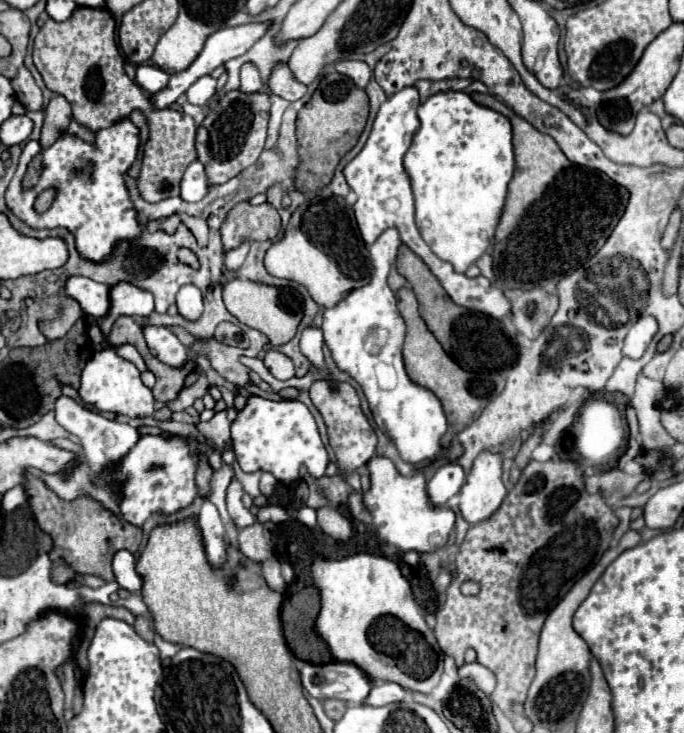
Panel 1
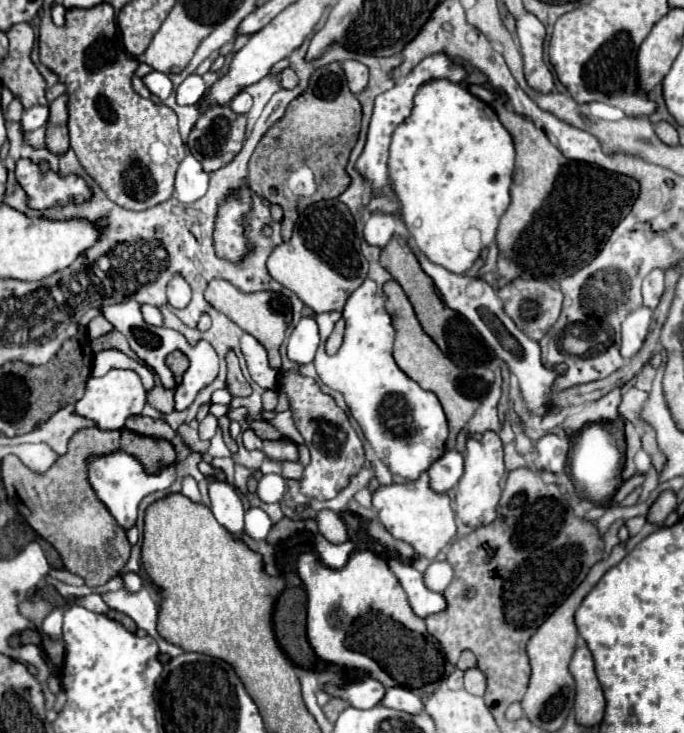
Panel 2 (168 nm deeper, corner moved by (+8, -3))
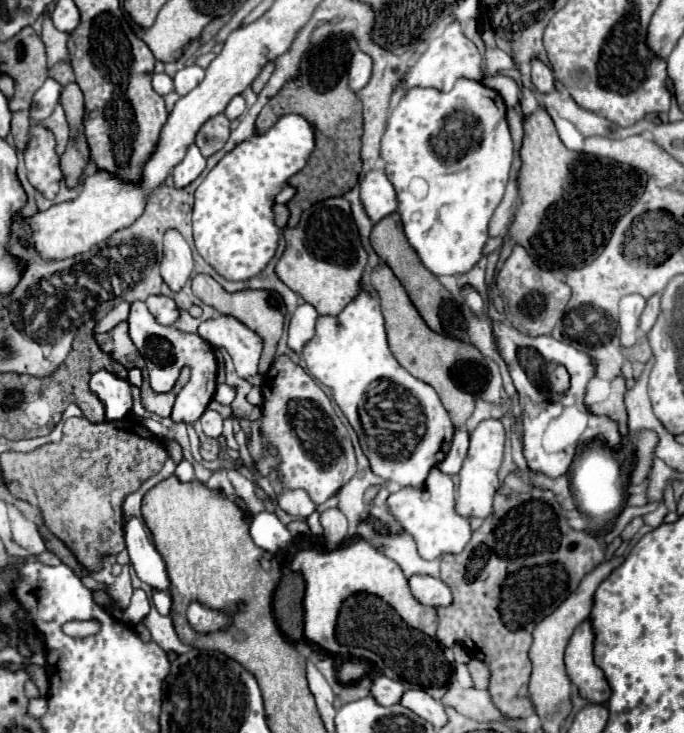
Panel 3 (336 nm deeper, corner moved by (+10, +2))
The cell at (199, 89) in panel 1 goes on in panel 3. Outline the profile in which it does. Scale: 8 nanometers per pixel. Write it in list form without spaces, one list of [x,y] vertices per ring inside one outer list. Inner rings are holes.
[[[197,64],[179,70],[179,72],[175,74],[175,78],[173,78],[173,82],[175,82],[175,92],[177,92],[179,96],[185,96],[189,90],[193,90],[193,88],[203,80],[203,76],[205,76],[205,70],[199,68]]]

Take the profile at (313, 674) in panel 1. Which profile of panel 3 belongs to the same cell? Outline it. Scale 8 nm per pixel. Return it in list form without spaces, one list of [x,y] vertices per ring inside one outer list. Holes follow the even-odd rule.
[[[387,676],[375,678],[373,684],[371,684],[371,696],[377,698],[377,702],[381,706],[399,704],[401,698],[403,698],[403,694],[405,694],[405,684],[397,682],[397,680],[391,680]]]

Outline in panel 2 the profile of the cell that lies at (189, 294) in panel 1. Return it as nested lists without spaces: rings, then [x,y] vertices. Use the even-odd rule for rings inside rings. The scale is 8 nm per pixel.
[[[173,277],[169,287],[167,287],[167,299],[169,305],[175,309],[185,309],[191,301],[191,287],[187,285],[187,281],[183,277]]]

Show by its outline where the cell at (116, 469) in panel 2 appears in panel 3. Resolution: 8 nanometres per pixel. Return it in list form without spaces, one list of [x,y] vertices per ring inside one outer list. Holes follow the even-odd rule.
[[[131,518],[125,522],[125,542],[131,558],[131,566],[135,568],[139,580],[149,584],[155,590],[169,592],[169,576],[165,562],[161,554],[157,552],[155,544],[147,538],[141,522],[137,518]]]

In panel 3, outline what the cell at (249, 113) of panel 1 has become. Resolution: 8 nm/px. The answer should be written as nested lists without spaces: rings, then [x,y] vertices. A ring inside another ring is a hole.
[[[225,114],[213,116],[197,132],[195,144],[199,146],[201,154],[207,158],[207,156],[215,154],[217,150],[221,150],[225,146],[227,138],[229,138],[229,132],[231,132],[231,122],[225,118]]]

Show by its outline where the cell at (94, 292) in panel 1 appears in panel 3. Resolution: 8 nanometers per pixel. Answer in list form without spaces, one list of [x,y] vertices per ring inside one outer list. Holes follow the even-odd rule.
[[[145,302],[131,304],[131,314],[129,314],[127,322],[129,322],[129,336],[131,336],[133,344],[137,346],[141,356],[145,356],[149,386],[155,392],[169,392],[175,386],[175,382],[181,374],[181,368],[185,368],[185,366],[191,368],[189,386],[183,392],[179,392],[177,402],[175,402],[173,412],[171,412],[171,420],[185,422],[185,424],[197,422],[201,418],[201,414],[205,412],[207,404],[211,402],[211,398],[215,394],[215,386],[217,386],[217,382],[215,382],[217,360],[215,360],[213,348],[205,340],[201,340],[197,334],[187,334],[187,332],[181,332],[173,326],[161,326],[159,322],[155,322],[155,318],[147,310]]]

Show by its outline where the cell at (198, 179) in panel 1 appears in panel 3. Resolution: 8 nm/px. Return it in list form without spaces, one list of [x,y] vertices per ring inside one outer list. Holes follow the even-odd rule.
[[[193,144],[193,146],[189,146],[185,158],[183,158],[183,160],[175,166],[175,170],[173,170],[175,186],[177,186],[177,188],[183,188],[183,186],[191,184],[203,170],[205,170],[205,158],[203,158],[203,154],[199,152],[199,148]]]

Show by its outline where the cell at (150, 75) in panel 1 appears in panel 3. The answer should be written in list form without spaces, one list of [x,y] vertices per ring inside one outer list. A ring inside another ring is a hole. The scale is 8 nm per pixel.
[[[155,74],[153,76],[153,88],[157,94],[165,96],[165,94],[173,92],[173,80],[167,74]]]

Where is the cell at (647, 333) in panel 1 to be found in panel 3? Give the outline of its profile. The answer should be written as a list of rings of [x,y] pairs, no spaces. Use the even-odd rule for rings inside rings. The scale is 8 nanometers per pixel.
[[[639,294],[623,296],[619,302],[619,326],[621,326],[621,344],[633,346],[639,338],[639,318],[645,308],[645,298]]]

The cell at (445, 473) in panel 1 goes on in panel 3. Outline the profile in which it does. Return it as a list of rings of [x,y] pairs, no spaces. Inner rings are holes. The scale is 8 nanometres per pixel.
[[[457,430],[455,438],[451,442],[451,450],[447,452],[445,460],[437,468],[445,474],[457,474],[467,456],[467,448],[469,448],[469,434],[465,430]]]

